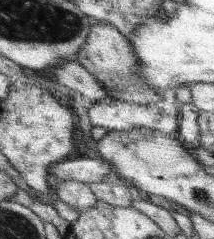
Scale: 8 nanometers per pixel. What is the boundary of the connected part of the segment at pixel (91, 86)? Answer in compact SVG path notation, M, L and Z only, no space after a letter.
M65 61L54 67L57 82L67 90L81 94L87 101L99 102L107 96L100 83L76 61Z

